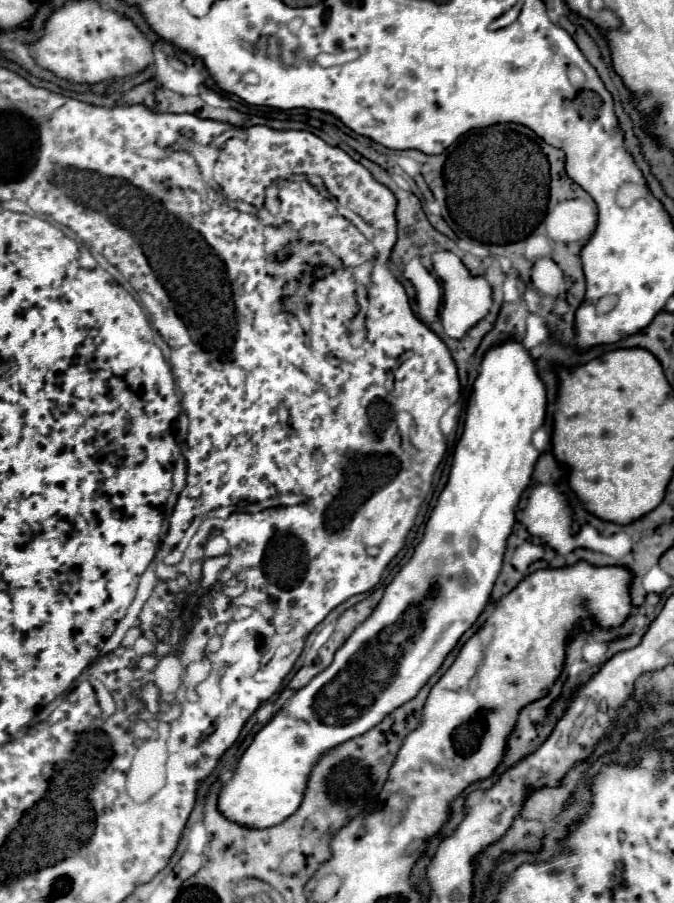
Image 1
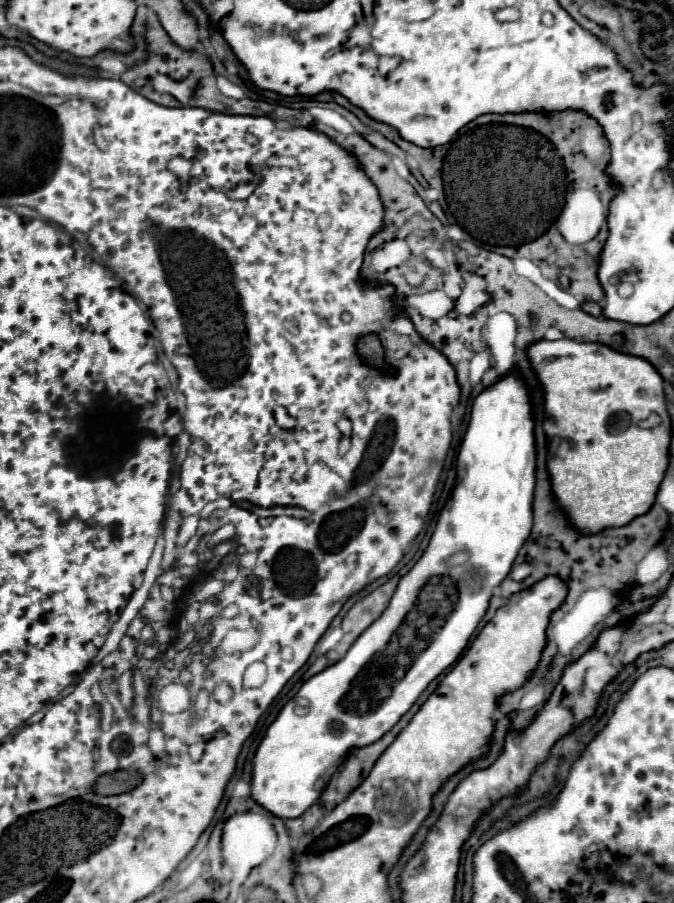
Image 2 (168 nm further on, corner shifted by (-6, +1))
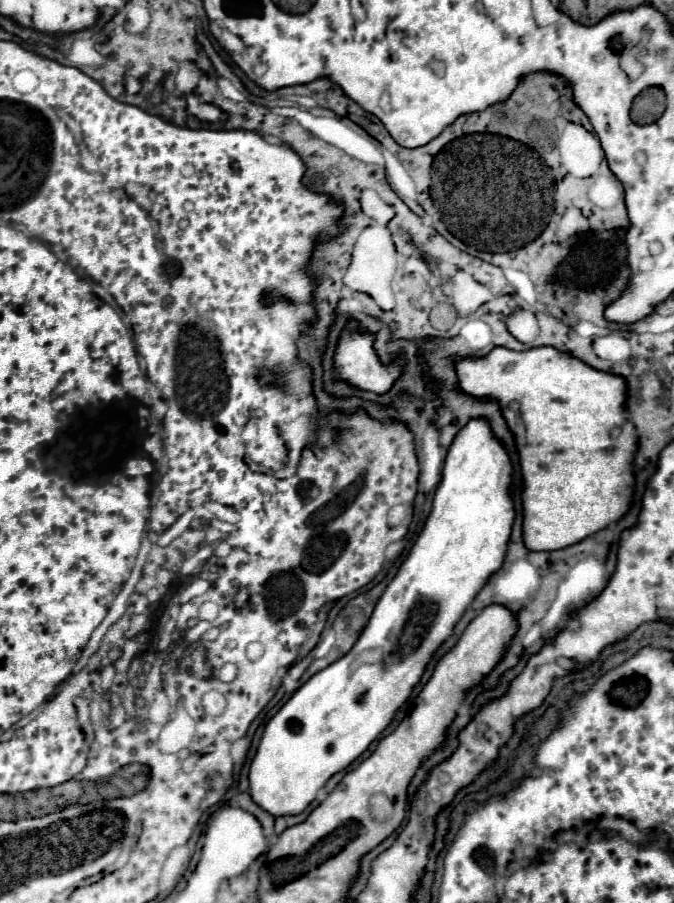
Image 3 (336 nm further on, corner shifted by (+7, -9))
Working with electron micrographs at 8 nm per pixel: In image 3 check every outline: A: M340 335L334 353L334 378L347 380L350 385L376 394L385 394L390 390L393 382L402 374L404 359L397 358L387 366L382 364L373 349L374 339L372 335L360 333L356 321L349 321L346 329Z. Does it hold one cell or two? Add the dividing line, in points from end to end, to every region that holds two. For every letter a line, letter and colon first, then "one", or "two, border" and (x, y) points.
A: one

